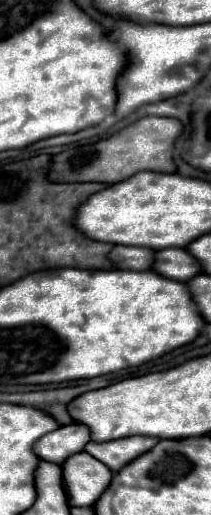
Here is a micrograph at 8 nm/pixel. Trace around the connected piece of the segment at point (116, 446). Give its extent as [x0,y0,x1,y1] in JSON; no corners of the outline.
[85,436,159,472]

